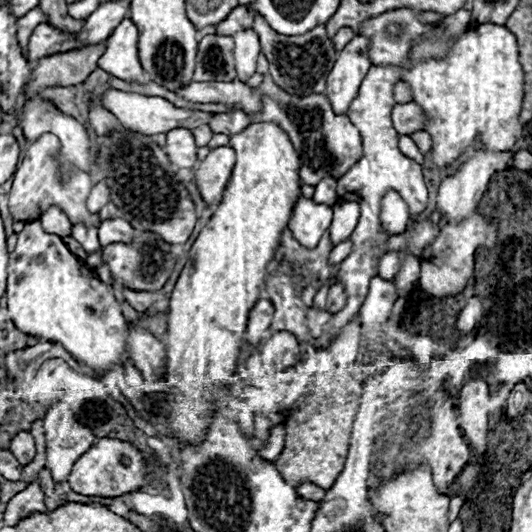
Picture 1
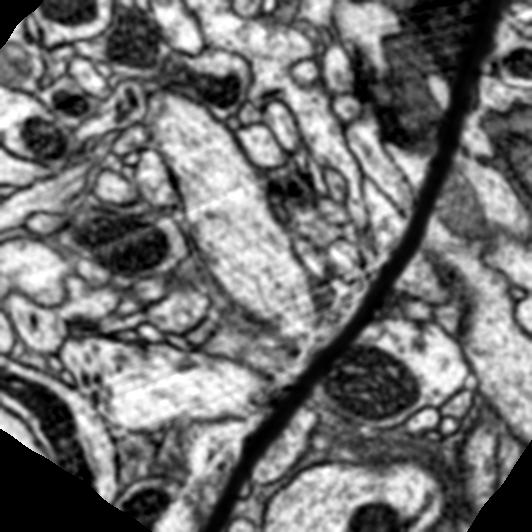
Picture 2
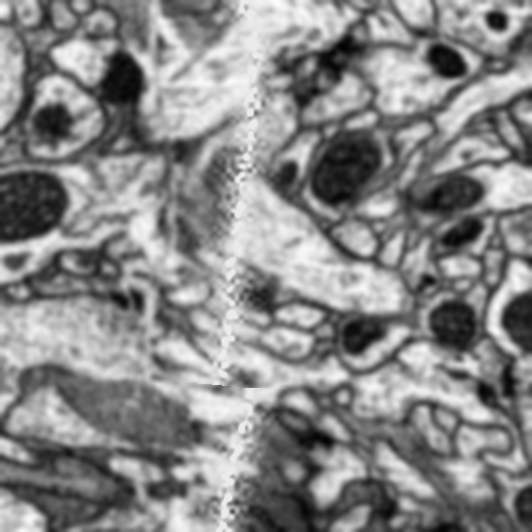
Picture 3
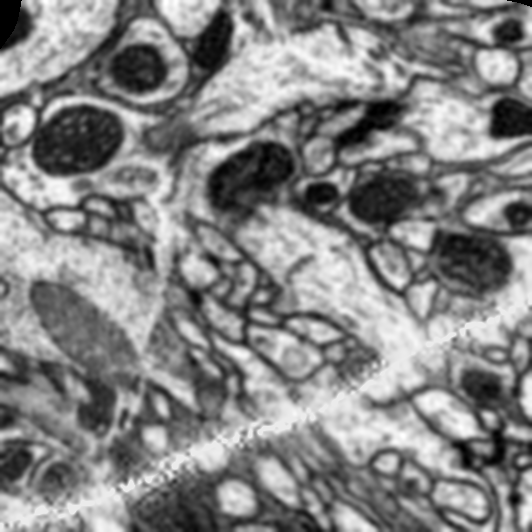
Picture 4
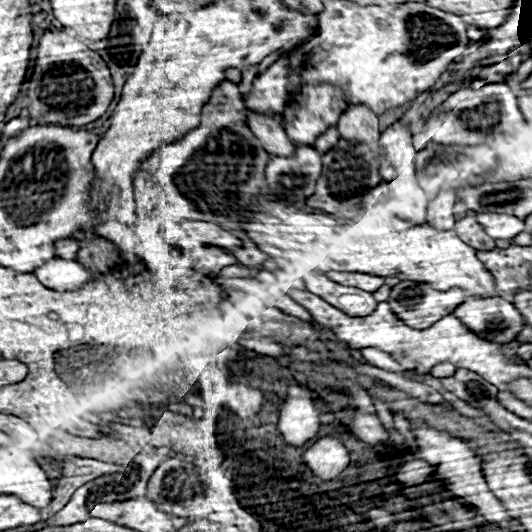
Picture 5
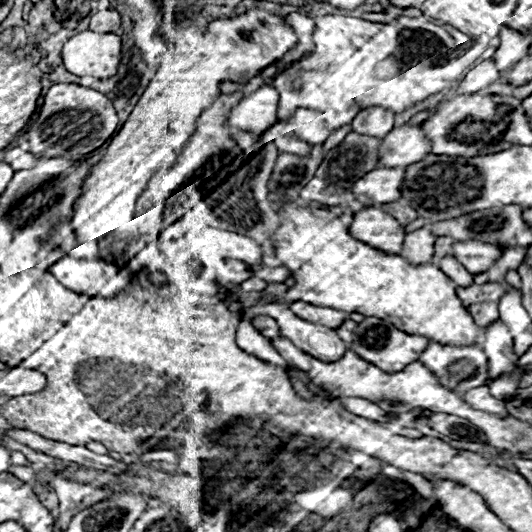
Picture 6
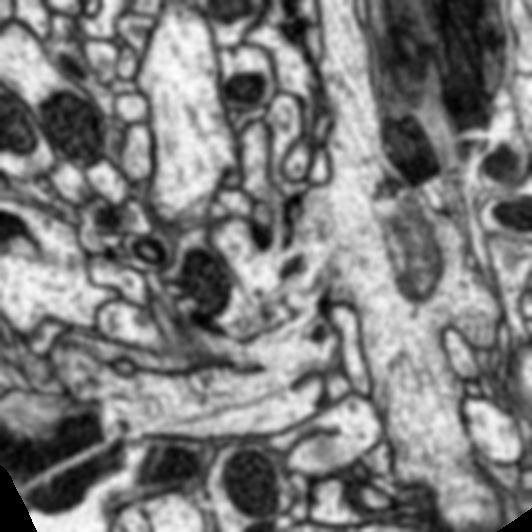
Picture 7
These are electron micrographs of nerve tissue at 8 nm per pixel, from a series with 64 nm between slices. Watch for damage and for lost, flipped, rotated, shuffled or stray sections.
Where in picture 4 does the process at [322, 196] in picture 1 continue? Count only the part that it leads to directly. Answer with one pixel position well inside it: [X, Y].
[333, 354]

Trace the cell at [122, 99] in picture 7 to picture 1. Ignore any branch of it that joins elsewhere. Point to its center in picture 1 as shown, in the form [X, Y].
[232, 123]

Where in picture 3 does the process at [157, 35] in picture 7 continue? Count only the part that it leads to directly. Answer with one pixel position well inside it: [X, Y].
[285, 244]

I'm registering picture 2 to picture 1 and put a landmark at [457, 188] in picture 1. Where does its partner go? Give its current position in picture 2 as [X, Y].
[325, 12]

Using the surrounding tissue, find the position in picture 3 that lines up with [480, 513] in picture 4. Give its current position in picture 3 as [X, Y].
[508, 448]

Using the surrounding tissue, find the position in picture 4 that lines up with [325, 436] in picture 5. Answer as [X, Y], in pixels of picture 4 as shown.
[238, 480]

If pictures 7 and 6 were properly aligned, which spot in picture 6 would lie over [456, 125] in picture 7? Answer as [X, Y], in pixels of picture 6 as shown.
[237, 514]

